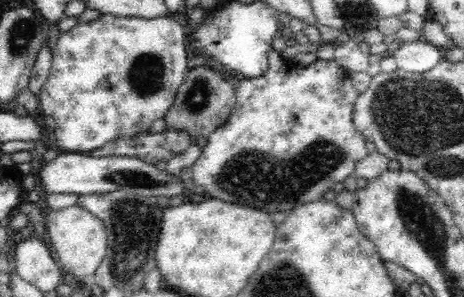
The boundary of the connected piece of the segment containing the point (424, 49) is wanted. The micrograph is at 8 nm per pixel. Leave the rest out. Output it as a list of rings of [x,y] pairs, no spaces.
[[[425,39],[405,42],[392,55],[397,62],[397,68],[407,73],[425,73],[444,60],[443,48]]]

